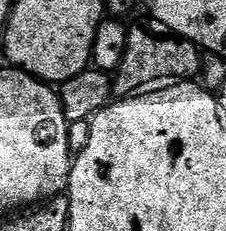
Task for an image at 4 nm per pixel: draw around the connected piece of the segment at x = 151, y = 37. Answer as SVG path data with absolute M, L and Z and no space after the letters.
M151 18L141 24L132 24L128 29L126 58L114 73L113 97L134 96L153 86L165 82L188 82L199 77L202 72L202 49L193 40L179 36L170 26Z

